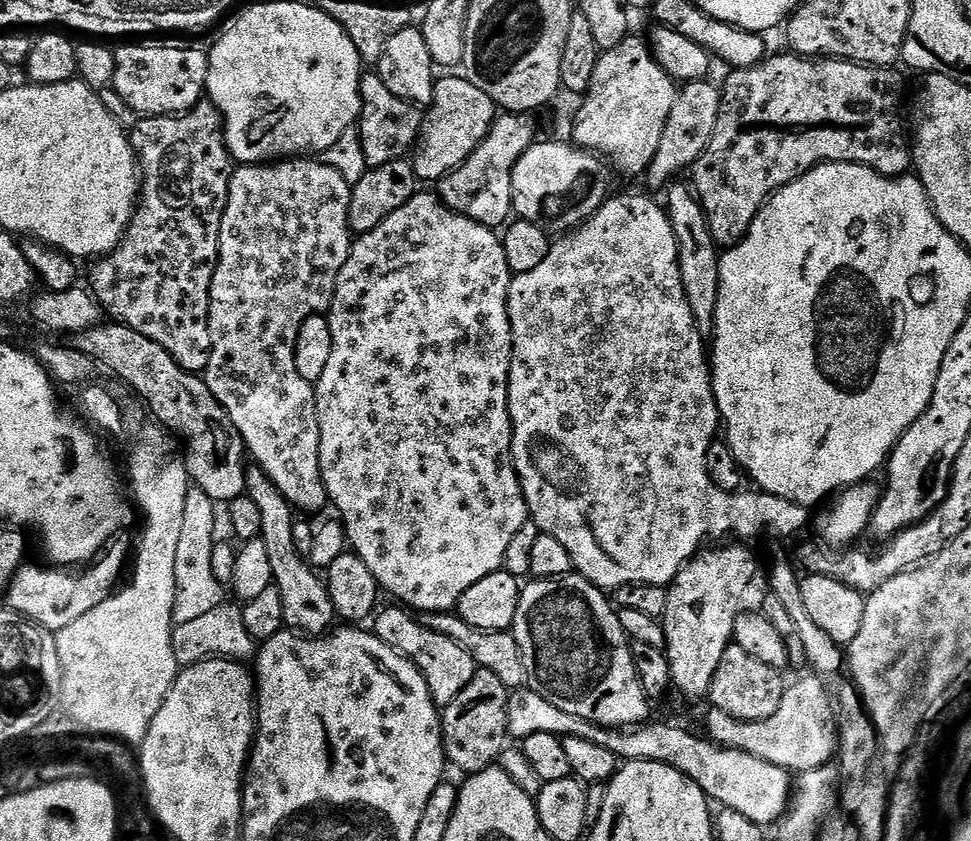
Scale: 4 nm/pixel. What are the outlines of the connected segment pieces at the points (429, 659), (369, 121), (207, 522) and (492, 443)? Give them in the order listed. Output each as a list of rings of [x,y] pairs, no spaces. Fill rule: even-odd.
[[[400,606],[392,607],[396,608],[382,609],[381,607],[375,613],[376,637],[386,642],[386,646],[390,646],[395,652],[401,652],[407,660],[415,664],[416,669],[424,676],[432,701],[436,705],[449,704],[468,685],[470,678],[475,674],[477,670],[475,662],[470,658],[470,654],[466,654],[466,650],[462,650],[462,646],[458,646],[458,642],[450,642],[450,638],[430,630],[411,611]]]
[[[378,74],[361,75],[360,77],[360,141],[362,154],[366,154],[369,168],[386,166],[386,162],[407,157],[411,153],[416,140],[420,137],[422,112],[417,105],[398,98],[387,89]]]
[[[199,488],[191,489],[184,497],[181,533],[174,554],[174,608],[172,610],[173,625],[191,622],[203,616],[223,603],[223,585],[217,582],[212,566],[213,546],[216,543],[214,528],[216,526],[216,504]]]
[[[421,191],[419,194],[412,196],[406,206],[398,206],[390,218],[386,218],[374,230],[363,233],[353,243],[352,253],[346,258],[342,270],[336,279],[336,289],[332,306],[328,309],[326,315],[330,322],[330,338],[332,339],[332,349],[330,350],[330,359],[326,362],[326,370],[322,370],[322,378],[314,386],[316,389],[316,417],[318,418],[318,434],[320,435],[320,473],[322,482],[328,491],[328,498],[331,507],[336,507],[335,515],[344,526],[346,544],[356,557],[361,560],[362,564],[369,568],[370,574],[376,579],[376,583],[386,593],[393,596],[393,601],[399,602],[405,609],[411,610],[416,614],[426,612],[452,612],[459,605],[460,598],[474,582],[482,582],[490,574],[501,571],[504,567],[506,558],[506,548],[510,543],[510,538],[522,530],[524,524],[529,523],[528,503],[524,497],[524,491],[520,485],[520,479],[516,476],[516,467],[512,465],[512,419],[508,410],[508,366],[512,361],[512,323],[508,317],[508,287],[513,278],[510,266],[506,262],[506,250],[504,241],[493,229],[482,226],[454,210],[450,210],[440,201],[439,195]]]

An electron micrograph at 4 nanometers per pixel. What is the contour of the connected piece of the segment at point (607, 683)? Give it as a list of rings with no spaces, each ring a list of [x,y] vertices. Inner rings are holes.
[[[579,574],[559,576],[553,580],[532,578],[527,583],[520,589],[510,629],[514,642],[518,644],[518,654],[522,656],[526,687],[534,694],[542,694],[550,706],[558,706],[558,710],[566,710],[566,714],[601,724],[603,728],[625,728],[645,723],[649,719],[650,700],[638,682],[630,641],[624,635],[619,615],[609,597]]]

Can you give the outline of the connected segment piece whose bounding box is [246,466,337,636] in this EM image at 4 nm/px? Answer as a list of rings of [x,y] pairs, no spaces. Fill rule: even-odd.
[[[255,466],[247,469],[246,495],[254,502],[254,506],[258,506],[262,518],[262,530],[258,538],[266,542],[266,555],[270,557],[272,582],[278,594],[282,594],[282,614],[285,625],[291,631],[305,636],[318,636],[329,631],[337,619],[337,614],[331,604],[325,581],[305,557],[304,560],[300,557],[302,554],[294,538],[294,526],[298,520],[297,517],[292,517],[294,515],[292,505],[278,490],[278,486],[274,486],[270,477],[261,468]]]

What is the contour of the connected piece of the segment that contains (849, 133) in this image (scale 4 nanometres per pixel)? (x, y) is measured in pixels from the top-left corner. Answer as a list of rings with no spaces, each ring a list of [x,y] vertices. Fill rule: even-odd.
[[[799,54],[788,56],[772,56],[760,61],[749,68],[738,68],[729,71],[728,85],[723,85],[720,94],[720,109],[718,120],[714,126],[714,134],[710,134],[708,144],[702,150],[695,164],[690,169],[690,187],[696,194],[700,206],[708,219],[708,229],[717,245],[731,246],[737,244],[750,230],[754,218],[760,213],[769,196],[780,188],[785,188],[791,180],[798,179],[804,173],[815,168],[818,164],[864,164],[873,168],[882,176],[902,176],[913,167],[912,149],[909,137],[906,135],[906,120],[900,117],[900,99],[904,96],[904,80],[895,71],[895,67],[874,68],[870,64],[853,64],[850,60],[835,58],[809,58]]]

